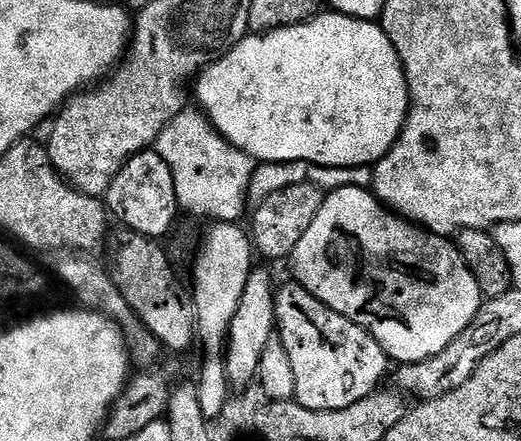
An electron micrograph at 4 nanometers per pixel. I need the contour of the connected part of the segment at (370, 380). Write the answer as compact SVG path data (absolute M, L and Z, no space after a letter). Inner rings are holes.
M288 281L275 293L275 325L296 377L294 400L305 409L340 411L380 390L389 356L361 325L329 309L309 289Z

